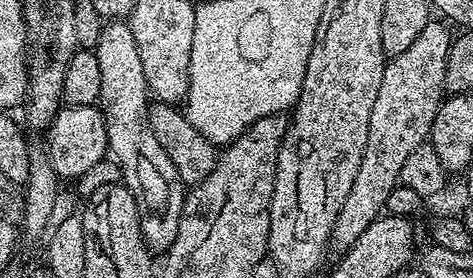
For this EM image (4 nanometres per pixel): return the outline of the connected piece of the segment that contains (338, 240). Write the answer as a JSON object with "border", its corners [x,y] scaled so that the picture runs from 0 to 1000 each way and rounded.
{"border":[[[907,72],[905,90],[892,97],[892,126],[875,140],[865,176],[814,230],[799,345],[782,396],[782,471],[765,590],[757,601],[757,629],[748,629],[748,673],[740,673],[732,730],[723,730],[723,759],[715,759],[706,788],[698,871],[704,899],[736,896],[757,845],[814,763],[812,734],[825,716],[825,687],[848,662],[846,619],[867,543],[911,496],[918,414],[926,414],[926,385],[943,345],[943,212],[960,144],[953,112],[937,72]]]}

